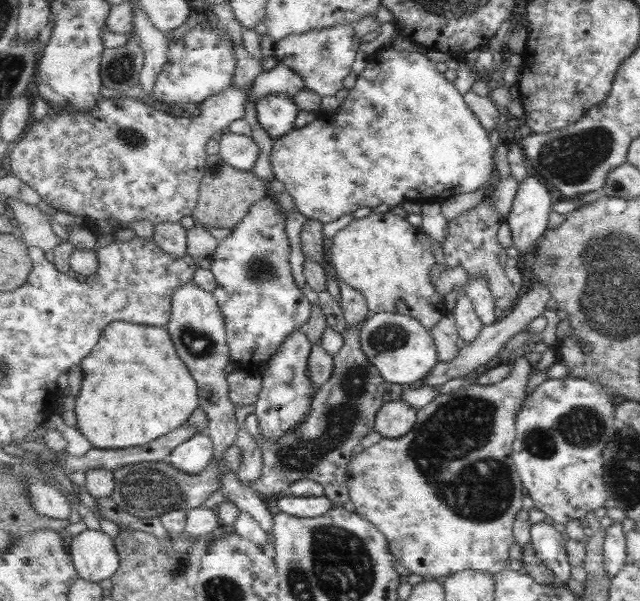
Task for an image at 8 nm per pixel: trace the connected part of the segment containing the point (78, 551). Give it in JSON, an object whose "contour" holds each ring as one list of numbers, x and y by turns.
{"contour":[[83,529,70,542,78,575,91,582,103,582,118,571,120,556,115,541,101,529]]}

